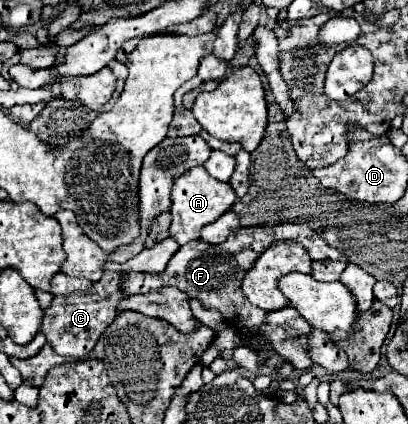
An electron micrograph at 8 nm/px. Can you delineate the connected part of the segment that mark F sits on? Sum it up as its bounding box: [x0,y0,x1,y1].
[121,223,347,363]

